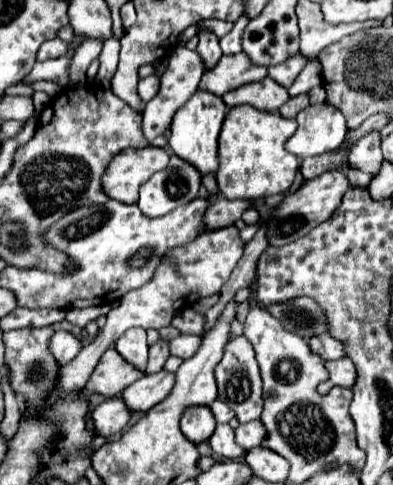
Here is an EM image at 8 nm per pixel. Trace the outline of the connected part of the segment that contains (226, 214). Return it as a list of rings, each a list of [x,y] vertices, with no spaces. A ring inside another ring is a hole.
[[[218,195],[212,203],[210,209],[206,209],[206,217],[204,217],[204,231],[214,231],[214,229],[224,229],[234,225],[234,221],[240,219],[240,215],[244,213],[244,209],[248,209],[252,203],[250,201],[230,201],[224,199],[222,195]]]

